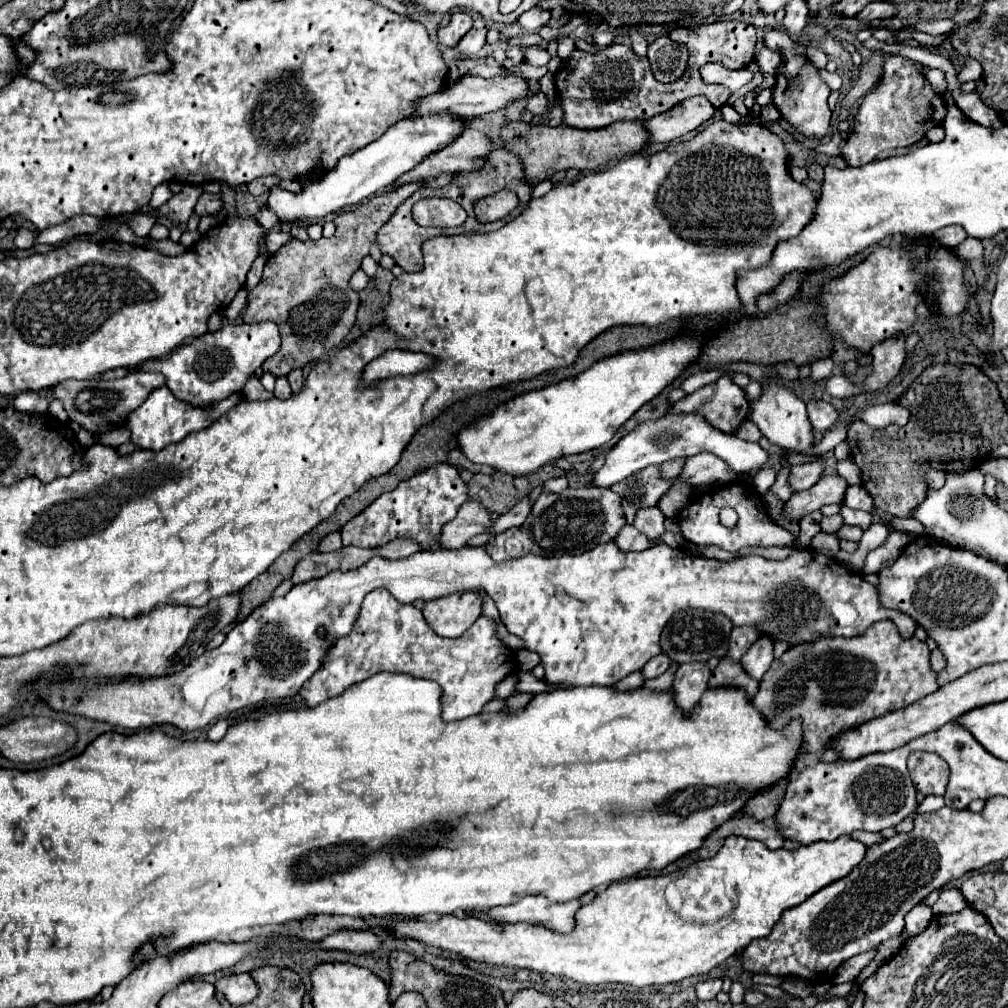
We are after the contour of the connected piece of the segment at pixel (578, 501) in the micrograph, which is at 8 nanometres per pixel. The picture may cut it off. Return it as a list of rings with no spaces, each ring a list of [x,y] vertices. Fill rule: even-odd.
[[[565,488],[559,494],[543,492],[533,504],[531,514],[525,524],[509,528],[507,532],[493,536],[489,540],[489,554],[493,560],[513,560],[525,554],[537,556],[563,556],[563,554],[581,554],[597,544],[607,544],[617,536],[625,524],[625,514],[621,508],[621,498],[607,488]]]

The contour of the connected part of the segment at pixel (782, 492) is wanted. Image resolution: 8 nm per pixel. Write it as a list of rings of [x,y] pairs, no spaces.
[[[779,472],[779,474],[777,474],[775,484],[769,488],[769,490],[771,490],[779,500],[783,500],[783,502],[785,502],[785,500],[787,500],[787,496],[789,496],[789,494],[787,494],[789,490],[787,490],[787,478],[785,478],[785,476],[787,476],[785,472]]]

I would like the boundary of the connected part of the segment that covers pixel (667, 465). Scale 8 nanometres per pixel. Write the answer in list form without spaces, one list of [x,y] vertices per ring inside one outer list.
[[[669,460],[669,462],[663,462],[663,464],[659,464],[661,478],[663,478],[663,480],[671,480],[671,478],[675,478],[675,476],[681,472],[681,468],[683,468],[683,462],[685,462],[685,460]]]

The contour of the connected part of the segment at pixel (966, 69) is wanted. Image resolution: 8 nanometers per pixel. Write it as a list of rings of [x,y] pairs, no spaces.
[[[965,61],[957,74],[960,84],[969,80],[978,80],[982,76],[983,69],[977,61]]]

